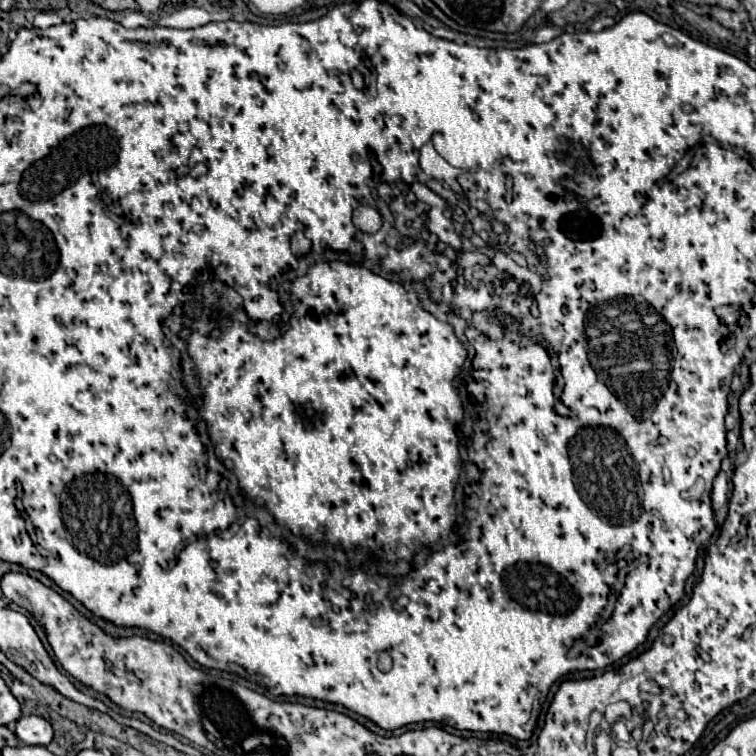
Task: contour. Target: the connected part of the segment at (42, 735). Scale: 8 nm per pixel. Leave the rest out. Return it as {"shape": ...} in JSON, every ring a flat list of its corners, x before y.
{"shape":[[29,715,15,723,15,735,23,745,49,745,53,739,53,729,43,717]]}

